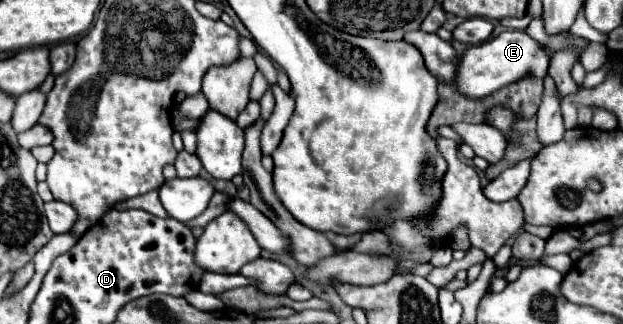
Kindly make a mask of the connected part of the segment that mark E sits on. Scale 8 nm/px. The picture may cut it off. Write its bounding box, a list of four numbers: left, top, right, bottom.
[456,30,550,98]

